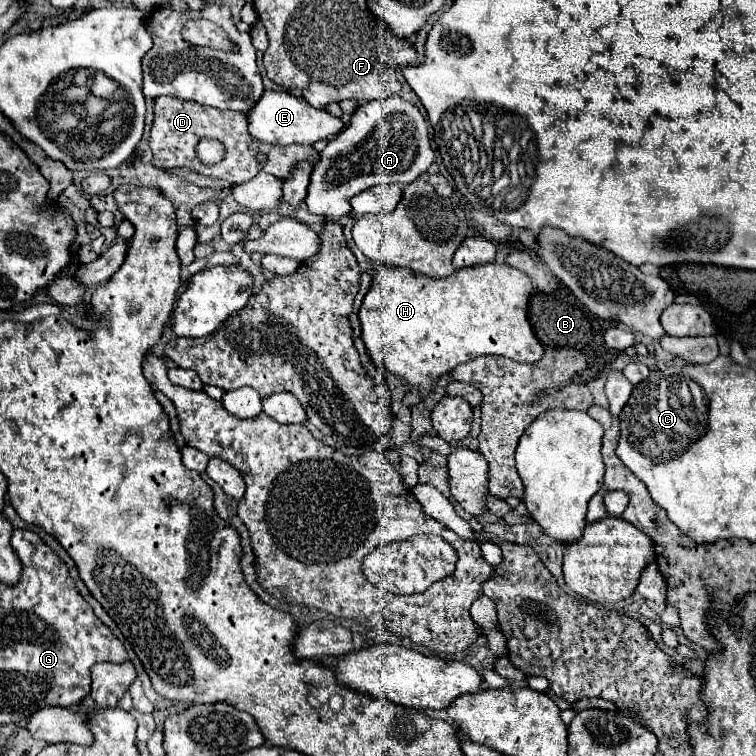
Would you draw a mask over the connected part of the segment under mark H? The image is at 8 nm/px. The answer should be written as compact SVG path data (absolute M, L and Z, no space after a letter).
M372 261L369 265L373 284L359 310L363 342L375 360L379 360L391 374L401 374L407 384L417 388L431 388L441 374L447 374L455 366L485 354L505 356L517 362L537 362L543 356L543 346L535 338L527 320L527 304L533 286L525 272L511 268L505 262L489 262L481 266L459 268L445 278L431 278L411 272L409 268L386 266Z

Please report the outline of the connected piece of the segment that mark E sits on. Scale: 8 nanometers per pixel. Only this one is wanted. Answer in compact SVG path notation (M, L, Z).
M265 90L263 98L249 112L251 136L255 136L259 142L269 142L277 146L315 144L319 140L325 140L327 136L337 136L343 126L343 120L331 116L327 110L313 108L309 106L309 102L305 102L305 98L297 98L279 90Z

